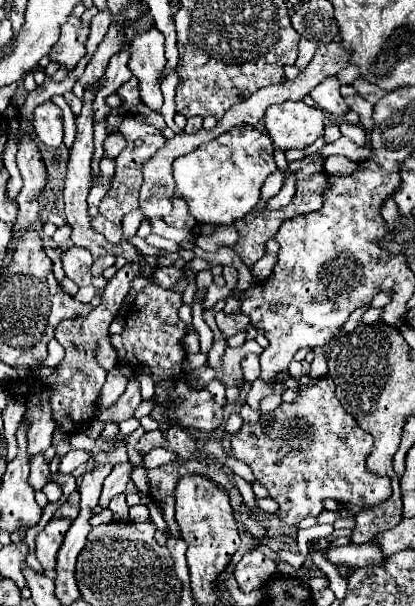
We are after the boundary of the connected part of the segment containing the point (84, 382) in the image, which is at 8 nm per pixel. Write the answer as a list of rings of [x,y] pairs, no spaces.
[[[139,251],[139,259],[125,263],[115,273],[115,277],[109,281],[109,285],[103,291],[103,299],[101,299],[99,307],[95,307],[85,317],[65,319],[55,329],[55,339],[65,347],[65,359],[59,363],[57,373],[51,375],[47,381],[47,385],[55,389],[55,395],[51,397],[51,409],[53,409],[53,419],[57,421],[57,431],[53,433],[53,445],[57,447],[57,457],[63,457],[71,449],[67,435],[75,433],[75,431],[85,431],[97,413],[97,397],[99,397],[101,387],[107,377],[107,371],[95,359],[97,341],[109,333],[109,325],[111,325],[113,317],[117,315],[119,307],[123,305],[125,297],[129,295],[131,281],[143,273],[143,267],[145,267],[145,257]]]

